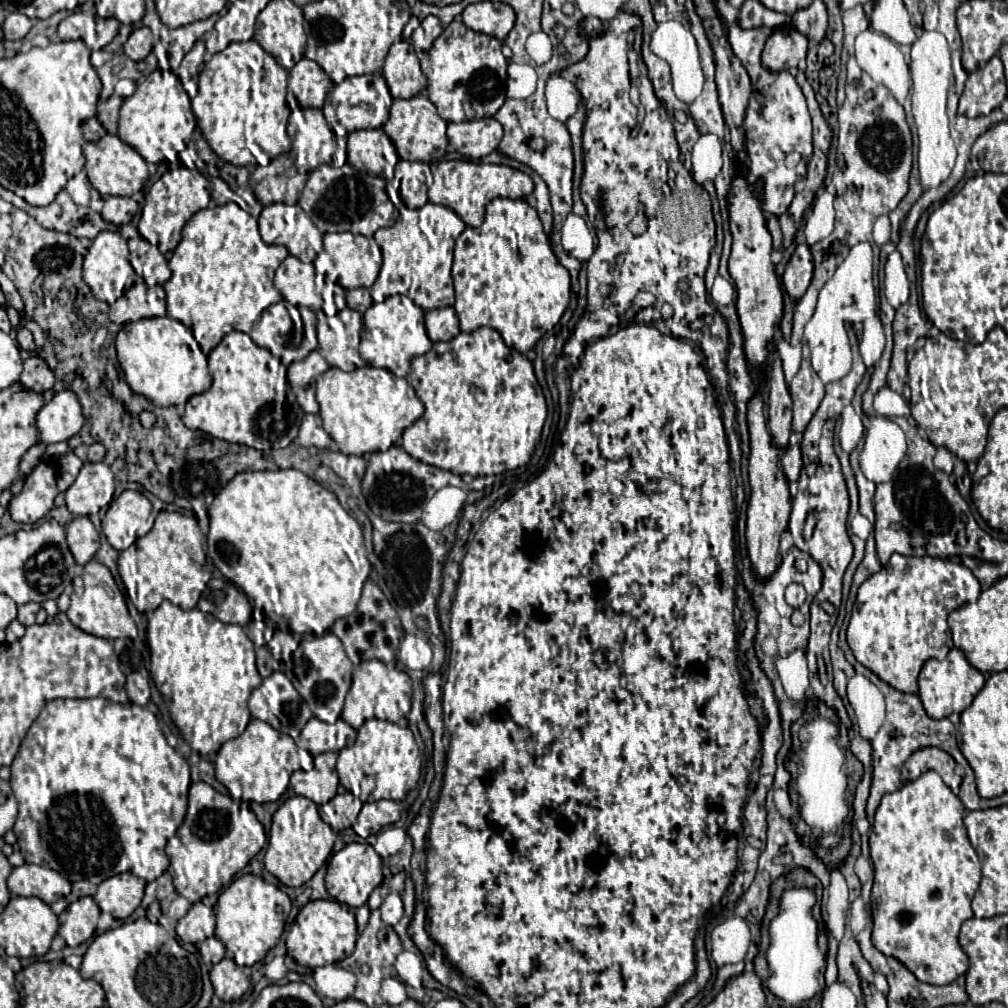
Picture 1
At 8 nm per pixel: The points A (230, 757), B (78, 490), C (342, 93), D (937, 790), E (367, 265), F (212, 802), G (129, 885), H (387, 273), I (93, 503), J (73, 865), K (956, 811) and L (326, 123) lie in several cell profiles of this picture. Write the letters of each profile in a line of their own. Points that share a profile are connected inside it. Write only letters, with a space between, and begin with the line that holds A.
A
B I
C
D K
E
F
G
H
J
L

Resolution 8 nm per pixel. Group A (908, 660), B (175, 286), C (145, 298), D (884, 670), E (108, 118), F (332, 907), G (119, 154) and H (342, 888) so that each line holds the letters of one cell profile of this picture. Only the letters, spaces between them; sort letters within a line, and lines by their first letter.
A D
B
C
E
F
G
H

